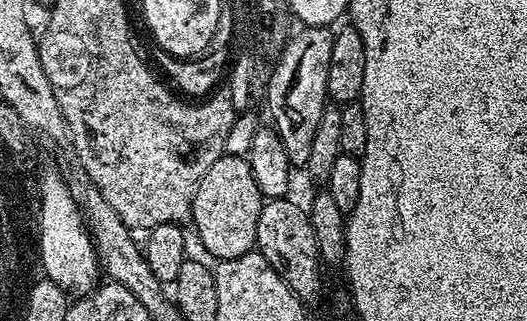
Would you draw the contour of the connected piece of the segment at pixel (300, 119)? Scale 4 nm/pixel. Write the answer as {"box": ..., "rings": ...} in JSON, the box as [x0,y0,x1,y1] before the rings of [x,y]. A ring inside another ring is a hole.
{"box":[264,26,335,168],"rings":[[[303,26],[287,38],[285,47],[274,61],[274,72],[266,86],[264,104],[270,110],[269,122],[284,141],[291,168],[305,168],[312,149],[316,125],[328,106],[328,61],[332,61],[332,41],[335,32],[330,27]]]}

